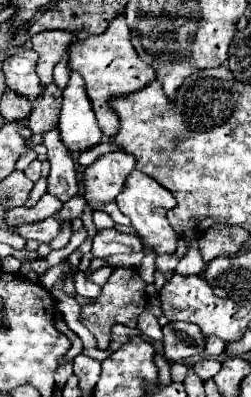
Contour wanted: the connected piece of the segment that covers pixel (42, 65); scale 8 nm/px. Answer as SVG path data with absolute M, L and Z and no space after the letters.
M40 32L40 34L32 36L34 50L40 56L36 72L40 76L42 88L52 84L52 70L60 62L62 54L72 44L72 40L74 40L74 36L70 32Z

